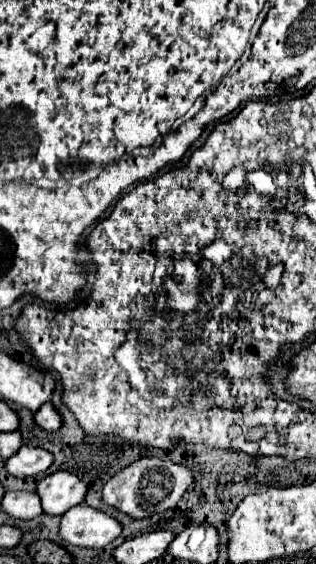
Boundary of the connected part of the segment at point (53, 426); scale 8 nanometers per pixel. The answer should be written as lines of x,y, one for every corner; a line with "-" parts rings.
51,402
43,404
41,410
35,414
35,422
43,428
43,430
59,430
63,426
63,418
61,414
53,408

